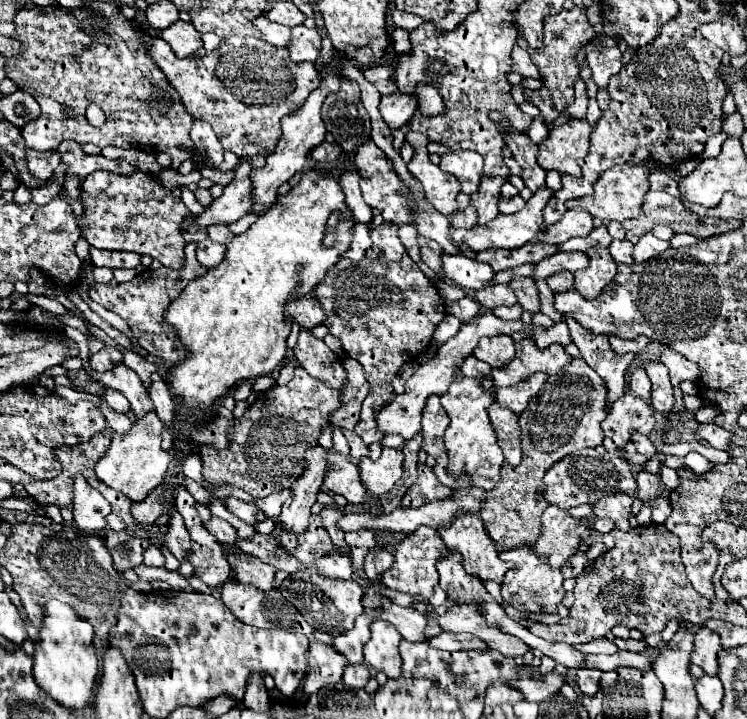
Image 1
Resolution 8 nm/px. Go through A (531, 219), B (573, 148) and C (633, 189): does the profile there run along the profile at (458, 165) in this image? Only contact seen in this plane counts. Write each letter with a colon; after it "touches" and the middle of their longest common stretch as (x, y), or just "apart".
A: apart
B: apart
C: apart

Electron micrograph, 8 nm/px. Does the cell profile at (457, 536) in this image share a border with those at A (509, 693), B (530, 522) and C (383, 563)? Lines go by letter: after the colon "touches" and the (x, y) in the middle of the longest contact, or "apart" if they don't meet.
A: apart
B: touches (487, 532)
C: apart

